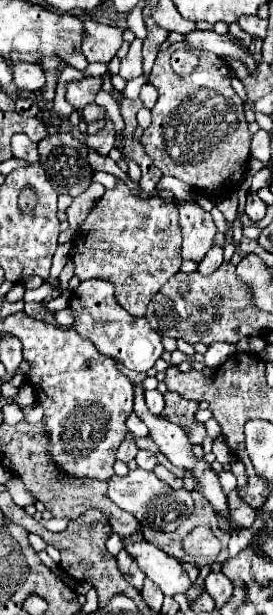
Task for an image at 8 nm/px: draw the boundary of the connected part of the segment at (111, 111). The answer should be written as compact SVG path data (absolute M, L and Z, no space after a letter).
M103 89L98 92L94 102L105 109L107 117L111 119L115 125L114 129L117 134L115 139L115 147L122 151L121 131L123 130L125 124L119 107L117 106L112 96Z

